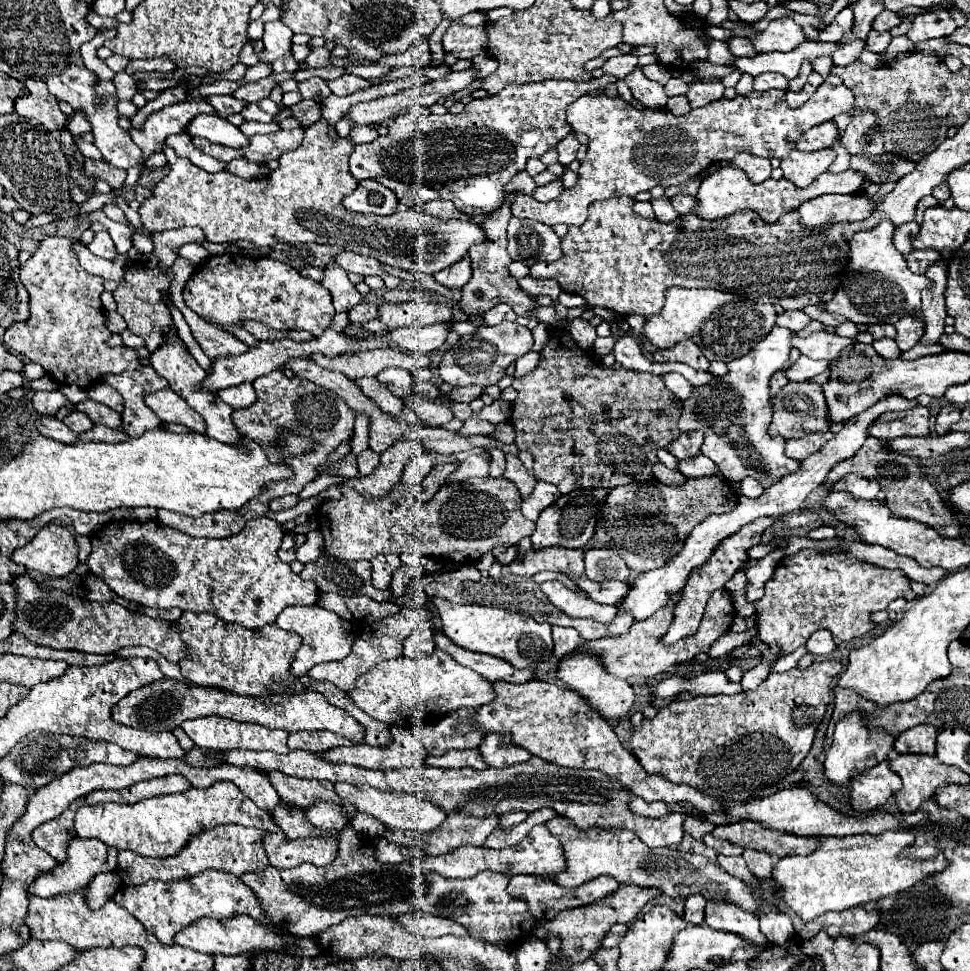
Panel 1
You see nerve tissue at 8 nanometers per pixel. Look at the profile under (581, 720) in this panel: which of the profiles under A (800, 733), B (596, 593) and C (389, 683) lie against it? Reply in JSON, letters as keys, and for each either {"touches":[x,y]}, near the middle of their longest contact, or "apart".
{"A":{"touches":[676,782]},"B":"apart","C":{"touches":[493,698]}}

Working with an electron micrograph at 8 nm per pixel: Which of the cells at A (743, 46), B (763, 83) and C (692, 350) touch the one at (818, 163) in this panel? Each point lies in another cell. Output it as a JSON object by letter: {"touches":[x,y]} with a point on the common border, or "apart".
{"A":"apart","B":"apart","C":"apart"}

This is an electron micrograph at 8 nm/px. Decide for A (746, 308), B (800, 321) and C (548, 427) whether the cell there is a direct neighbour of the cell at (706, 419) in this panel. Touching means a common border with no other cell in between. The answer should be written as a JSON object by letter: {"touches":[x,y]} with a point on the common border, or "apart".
{"A":{"touches":[752,347]},"B":{"touches":[783,327]},"C":{"touches":[678,418]}}

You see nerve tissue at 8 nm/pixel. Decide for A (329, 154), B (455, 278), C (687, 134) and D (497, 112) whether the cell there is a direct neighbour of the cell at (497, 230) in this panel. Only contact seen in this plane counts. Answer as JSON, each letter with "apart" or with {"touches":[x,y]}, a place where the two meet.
{"A":{"touches":[480,241]},"B":{"touches":[471,271]},"C":{"touches":[513,202]},"D":{"touches":[494,209]}}

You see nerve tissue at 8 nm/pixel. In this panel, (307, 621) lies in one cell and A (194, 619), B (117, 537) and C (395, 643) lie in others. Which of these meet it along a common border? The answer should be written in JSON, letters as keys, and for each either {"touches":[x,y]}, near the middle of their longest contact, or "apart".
{"A":{"touches":[296,651]},"B":{"touches":[292,605]},"C":{"touches":[340,659]}}

